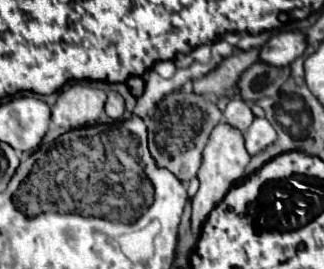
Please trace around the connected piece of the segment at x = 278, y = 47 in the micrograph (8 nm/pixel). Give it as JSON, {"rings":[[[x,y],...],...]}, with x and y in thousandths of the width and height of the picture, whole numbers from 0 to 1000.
{"rings":[[[873,115],[843,130],[812,175],[799,175],[799,227],[843,249],[880,249],[904,219],[917,219],[917,204],[941,190],[941,175],[948,160],[935,123]]]}

